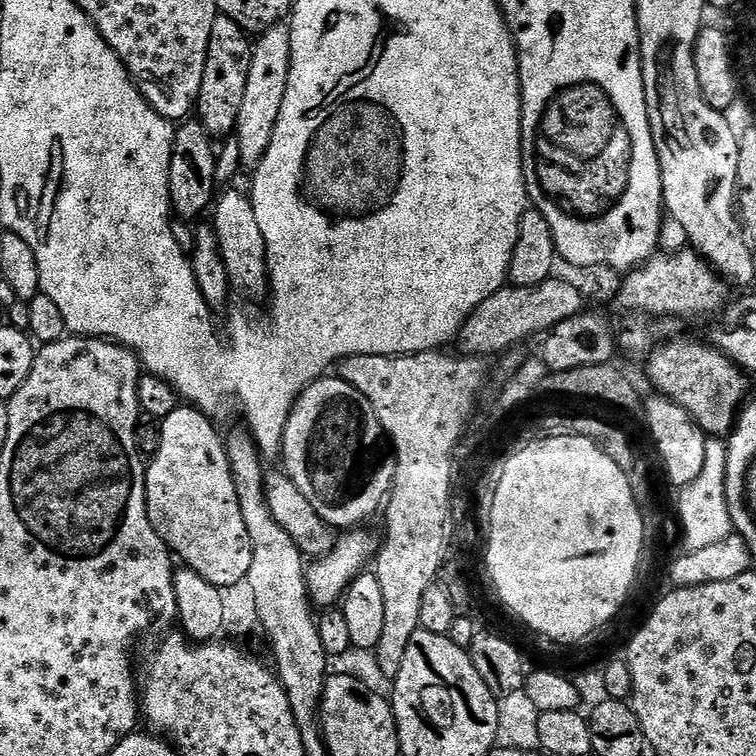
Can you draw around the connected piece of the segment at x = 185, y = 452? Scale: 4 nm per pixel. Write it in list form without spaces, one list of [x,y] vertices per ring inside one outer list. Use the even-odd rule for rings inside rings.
[[[177,406],[166,419],[159,421],[160,445],[156,457],[146,468],[144,485],[148,495],[148,517],[154,530],[164,539],[185,568],[194,570],[221,590],[235,584],[243,585],[250,574],[252,543],[242,522],[238,494],[234,494],[234,478],[228,461],[228,449],[222,436],[216,433],[213,421],[198,408]]]

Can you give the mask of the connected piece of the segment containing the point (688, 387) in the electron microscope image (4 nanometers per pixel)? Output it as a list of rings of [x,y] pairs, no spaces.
[[[672,340],[660,346],[647,357],[648,376],[656,387],[655,391],[687,410],[693,422],[709,437],[727,437],[735,429],[750,396],[749,377],[744,369],[708,342]]]

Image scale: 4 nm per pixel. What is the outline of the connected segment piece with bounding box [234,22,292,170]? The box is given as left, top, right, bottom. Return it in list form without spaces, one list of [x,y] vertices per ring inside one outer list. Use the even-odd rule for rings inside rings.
[[[281,22],[270,30],[259,33],[252,49],[250,62],[250,78],[246,78],[246,94],[242,98],[242,110],[238,110],[234,138],[238,142],[240,162],[245,169],[255,169],[262,162],[266,150],[270,146],[270,138],[274,134],[274,126],[278,122],[278,114],[282,114],[282,98],[286,98],[286,82],[290,78],[290,34],[289,25]]]

